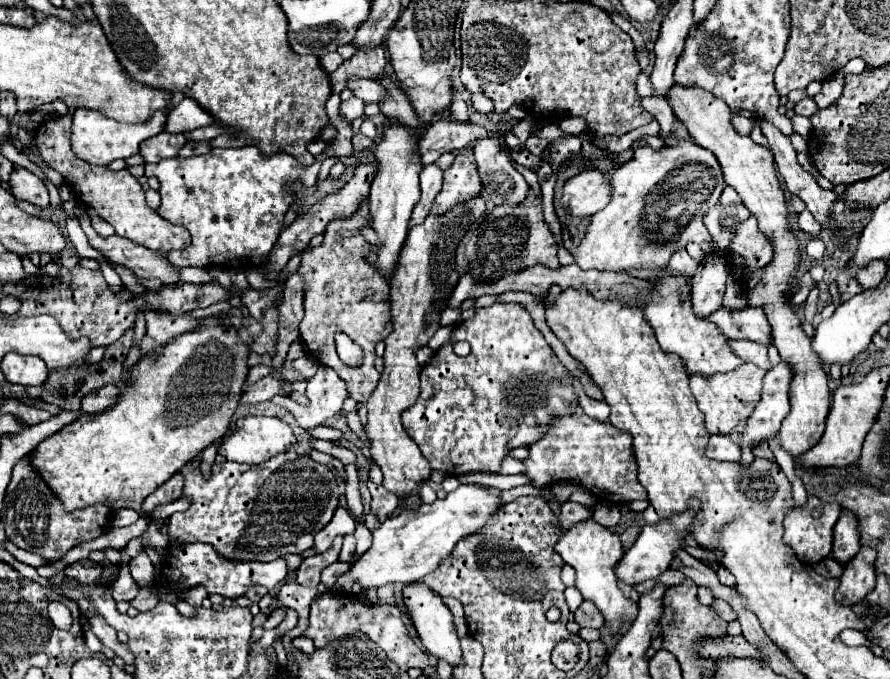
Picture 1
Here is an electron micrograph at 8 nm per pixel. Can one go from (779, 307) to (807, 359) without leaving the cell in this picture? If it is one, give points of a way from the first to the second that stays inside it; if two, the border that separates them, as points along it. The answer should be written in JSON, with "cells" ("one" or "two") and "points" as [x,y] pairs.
{"cells":"one","points":[[790,335]]}

